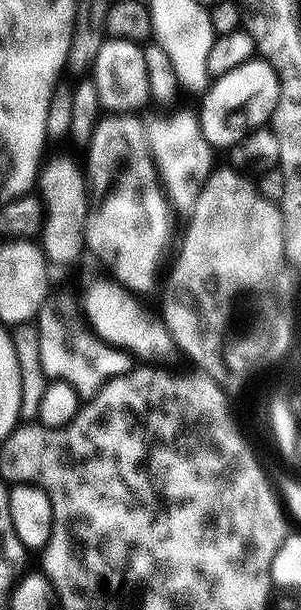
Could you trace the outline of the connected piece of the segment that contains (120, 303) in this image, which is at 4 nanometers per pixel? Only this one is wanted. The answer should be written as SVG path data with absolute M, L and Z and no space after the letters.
M103 277L92 284L82 298L82 307L86 312L87 322L93 331L114 347L128 352L140 361L147 361L152 365L160 365L174 355L174 344L170 333L166 329L163 318L155 310L147 311L139 303L137 296L121 287L111 278Z

